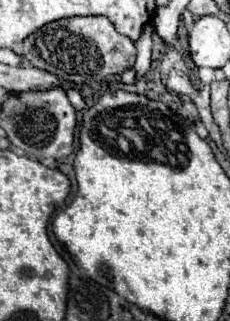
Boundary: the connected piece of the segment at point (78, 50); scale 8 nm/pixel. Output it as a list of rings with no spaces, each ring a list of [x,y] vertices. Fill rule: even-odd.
[[[74,16],[50,22],[30,34],[22,42],[22,56],[40,70],[48,70],[64,82],[84,84],[104,80],[112,74],[122,74],[134,66],[136,48],[130,38],[116,32],[114,24],[104,16]]]

